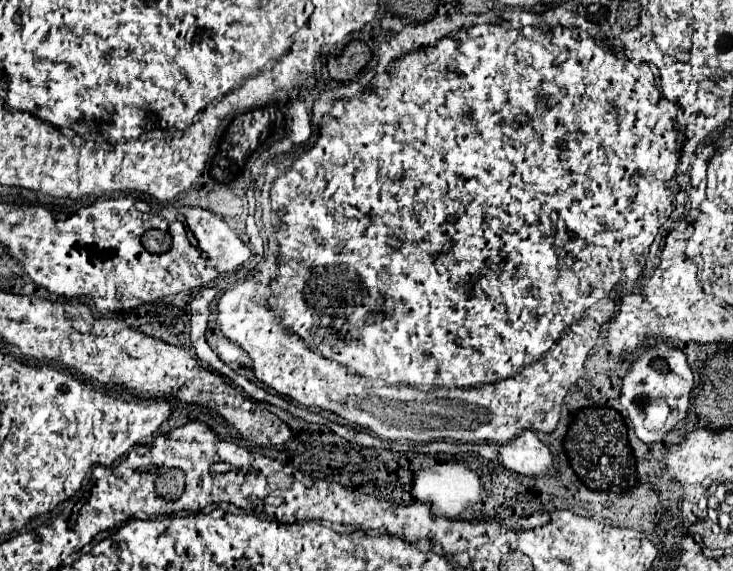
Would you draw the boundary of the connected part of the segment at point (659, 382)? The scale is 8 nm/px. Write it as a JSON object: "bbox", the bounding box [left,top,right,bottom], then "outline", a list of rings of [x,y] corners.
{"bbox":[621,344,693,444],"outline":[[[655,344],[643,352],[623,378],[621,404],[627,410],[639,440],[653,444],[661,442],[681,420],[687,418],[693,390],[693,372],[681,350],[669,344]]]}

